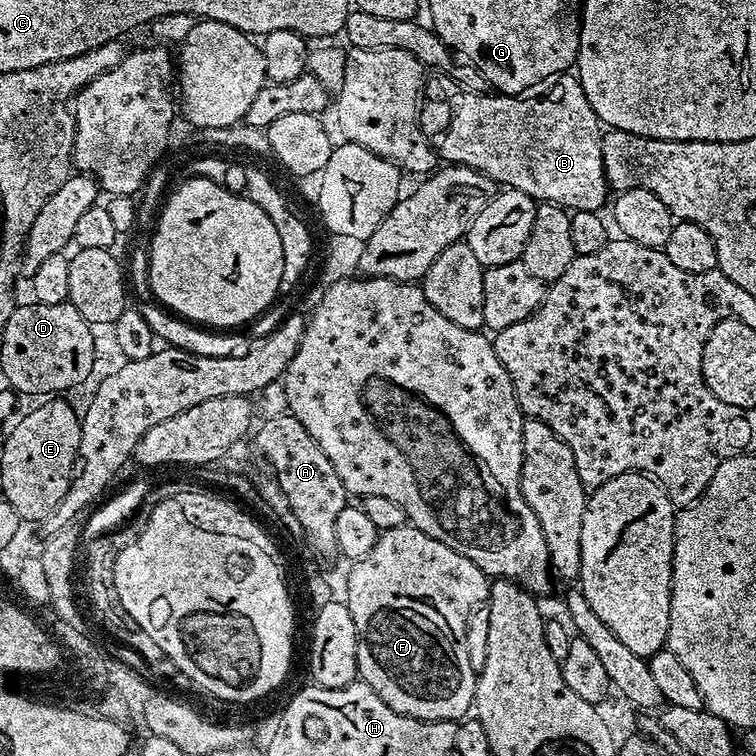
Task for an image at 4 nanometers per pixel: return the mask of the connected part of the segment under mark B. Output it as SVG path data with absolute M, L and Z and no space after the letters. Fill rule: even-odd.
M449 74L436 75L429 75L424 82L420 128L441 161L464 164L486 174L505 189L513 188L532 200L558 204L572 212L600 212L603 204L605 207L609 203L610 189L604 179L602 162L602 125L575 75L561 75L551 85L553 88L537 100L532 94L506 96L472 92Z

